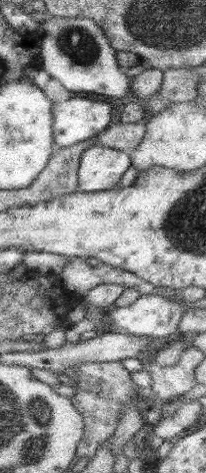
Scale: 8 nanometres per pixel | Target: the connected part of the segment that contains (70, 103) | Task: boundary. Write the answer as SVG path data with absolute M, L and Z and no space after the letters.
M68 98L65 102L53 103L53 139L56 147L68 147L88 140L108 128L112 120L109 103L86 98Z

